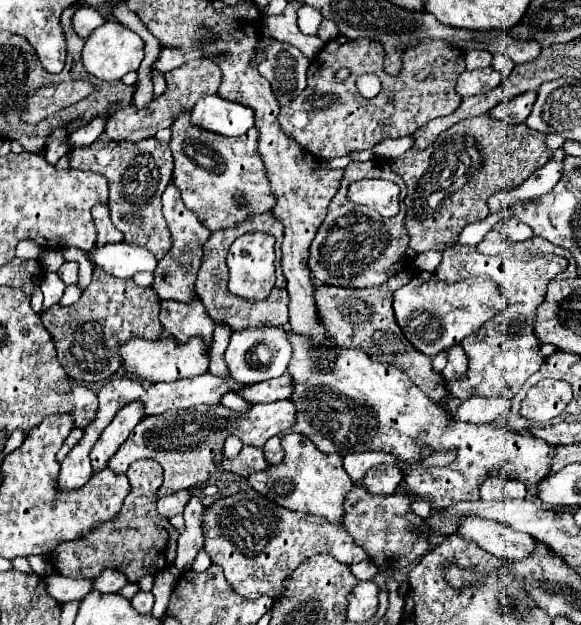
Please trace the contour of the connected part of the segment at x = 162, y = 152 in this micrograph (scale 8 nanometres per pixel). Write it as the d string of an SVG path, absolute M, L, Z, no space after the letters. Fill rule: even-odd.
M104 133L90 145L82 149L74 149L70 153L72 169L90 169L102 173L108 179L108 207L110 217L116 229L124 233L124 241L130 245L146 247L154 253L156 259L162 259L170 249L170 231L162 217L160 195L172 179L172 153L168 145L158 143L154 137L140 143L114 143ZM124 213L136 213L140 217L140 225L132 225L132 221L124 221Z

